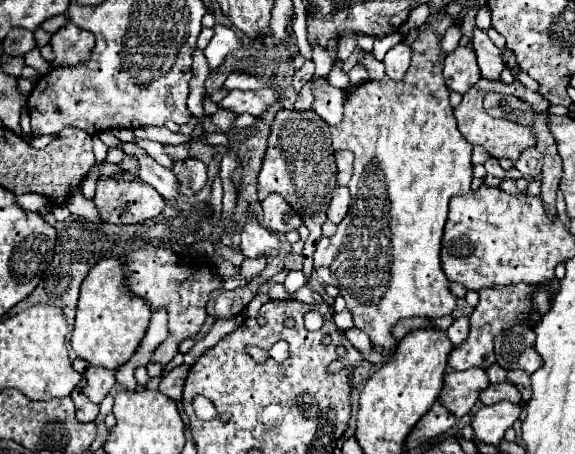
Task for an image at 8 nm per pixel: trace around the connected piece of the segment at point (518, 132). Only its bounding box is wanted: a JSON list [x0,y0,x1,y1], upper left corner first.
[454,76,547,162]

